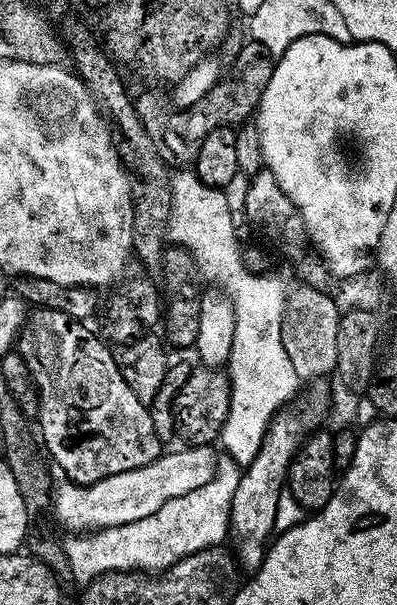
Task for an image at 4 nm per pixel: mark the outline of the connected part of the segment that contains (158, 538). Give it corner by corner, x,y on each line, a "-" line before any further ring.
221,458
209,483
185,496
166,501
150,516
70,538
72,540
67,540
64,548
68,558
67,570
81,585
87,585
110,571
162,572
188,554
223,544
229,538
230,505
241,474
241,468
233,459

